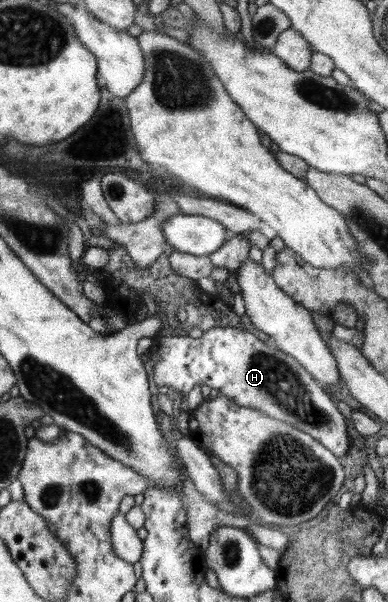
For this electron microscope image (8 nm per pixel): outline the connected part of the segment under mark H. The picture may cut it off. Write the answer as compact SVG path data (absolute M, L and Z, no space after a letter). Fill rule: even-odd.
M211 328L203 331L199 338L190 337L187 334L171 336L157 335L154 338L153 349L159 353L159 360L155 364L154 376L155 384L161 389L173 388L178 393L181 392L182 400L187 400L187 394L195 386L209 386L219 390L219 395L225 396L227 400L235 402L237 406L253 408L259 410L271 418L283 420L299 430L303 430L318 440L325 448L328 448L338 459L344 460L351 448L351 436L345 416L339 411L335 399L330 392L316 381L307 372L301 363L297 362L286 352L279 350L272 343L268 344L261 341L257 336L239 328Z

